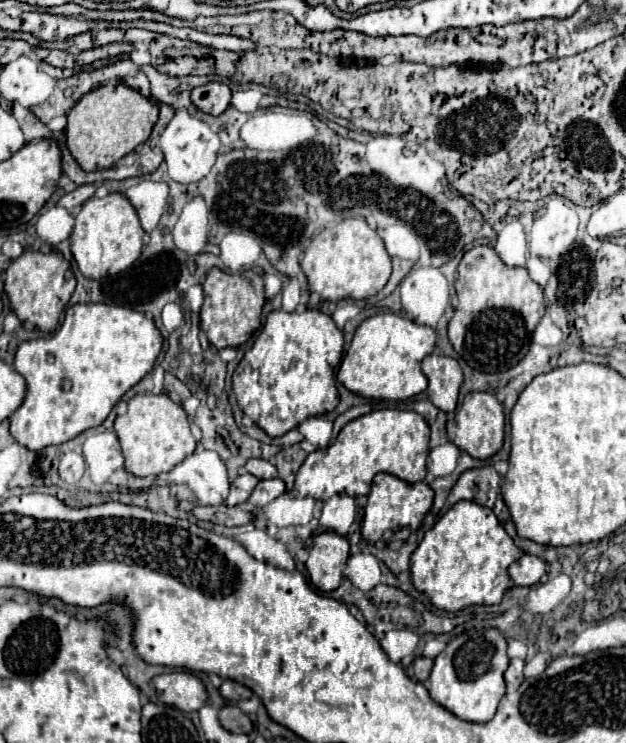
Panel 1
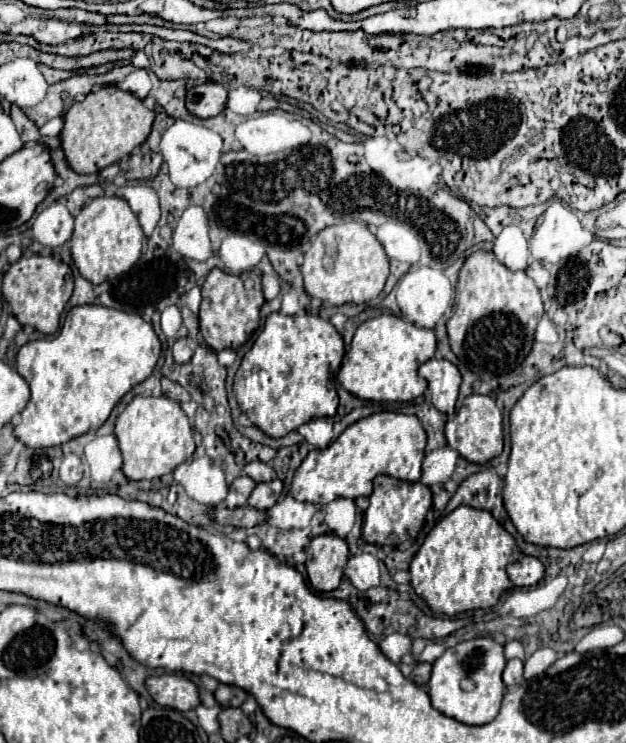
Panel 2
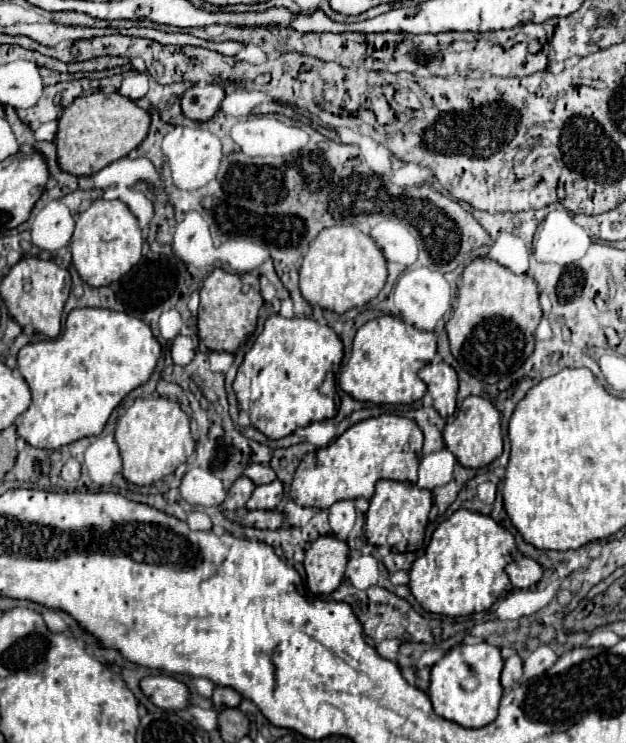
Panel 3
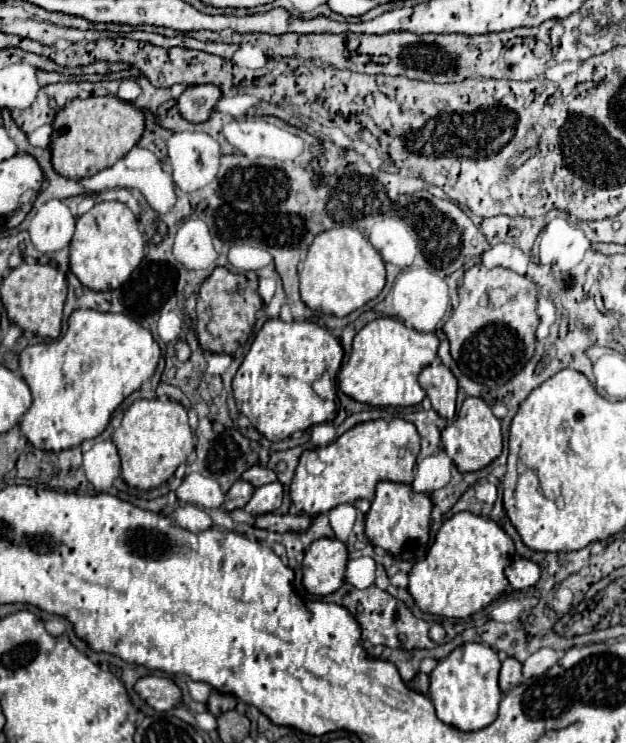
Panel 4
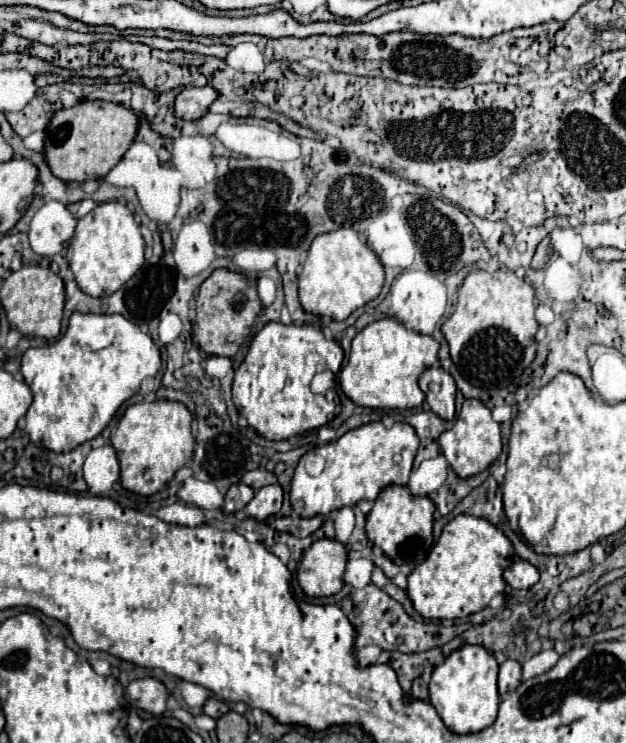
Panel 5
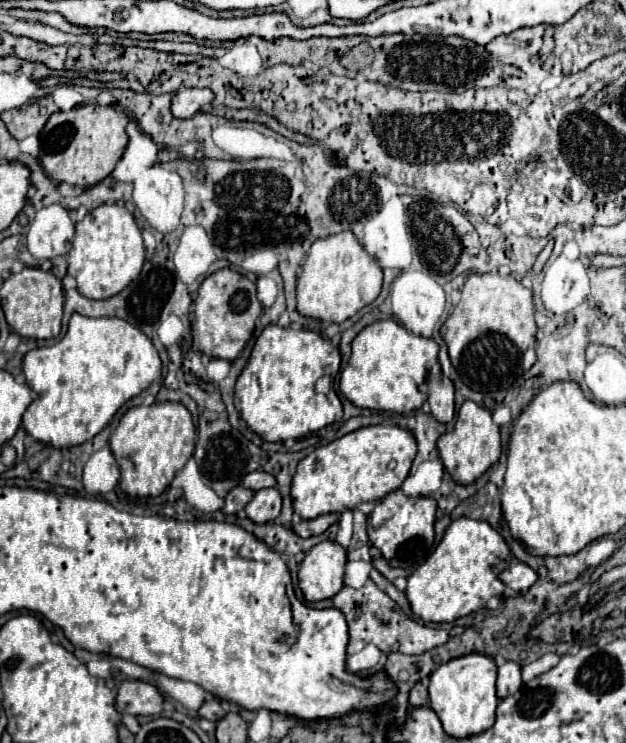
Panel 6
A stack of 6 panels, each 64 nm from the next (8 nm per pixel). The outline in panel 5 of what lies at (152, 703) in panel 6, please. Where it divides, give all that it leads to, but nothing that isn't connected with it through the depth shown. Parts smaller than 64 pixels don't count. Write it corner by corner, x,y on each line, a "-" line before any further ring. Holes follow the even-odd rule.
154,678
132,680
124,690
124,704
130,708
140,708
144,712
160,716
166,710
168,692
164,684

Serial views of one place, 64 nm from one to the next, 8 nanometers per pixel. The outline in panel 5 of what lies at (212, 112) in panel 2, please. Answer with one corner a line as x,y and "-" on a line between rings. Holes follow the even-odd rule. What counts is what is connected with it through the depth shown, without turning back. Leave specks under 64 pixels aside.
212,86
202,88
184,88
174,102
174,112
182,120
198,120
202,114
208,112
208,106
216,100
216,90

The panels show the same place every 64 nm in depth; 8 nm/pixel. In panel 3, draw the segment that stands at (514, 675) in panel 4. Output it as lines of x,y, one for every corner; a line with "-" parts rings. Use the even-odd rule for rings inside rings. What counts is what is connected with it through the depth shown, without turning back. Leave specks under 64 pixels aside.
510,656
508,660
504,660
500,682
504,688
510,688
518,684
520,680
522,680
522,660
518,656

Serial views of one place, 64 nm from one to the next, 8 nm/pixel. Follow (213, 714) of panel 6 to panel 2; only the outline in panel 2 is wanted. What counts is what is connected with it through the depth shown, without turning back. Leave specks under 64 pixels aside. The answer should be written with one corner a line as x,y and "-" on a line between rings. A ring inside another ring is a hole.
220,684
214,692
214,698
220,706
228,708
228,706
242,706
242,702
246,700
246,692
236,688
236,686
228,686
228,684

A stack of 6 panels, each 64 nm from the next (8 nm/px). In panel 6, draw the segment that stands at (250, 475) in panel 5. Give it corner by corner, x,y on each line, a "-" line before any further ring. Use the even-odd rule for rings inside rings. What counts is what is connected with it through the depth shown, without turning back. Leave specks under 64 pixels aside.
256,470
252,474
248,474
244,480
242,480
242,486
244,488
250,488
250,490
260,490
260,488
272,488
276,486
276,480
272,474
264,472
264,470

